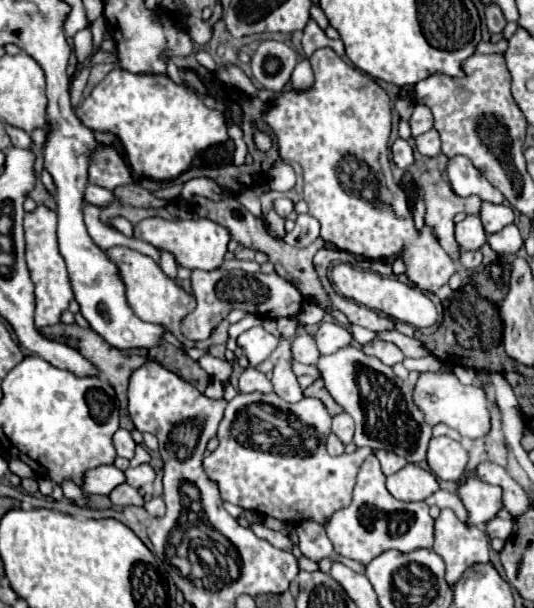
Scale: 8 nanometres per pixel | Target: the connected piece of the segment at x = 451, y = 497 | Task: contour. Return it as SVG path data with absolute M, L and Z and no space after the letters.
M437 490L437 492L435 492L435 494L431 494L425 502L427 502L429 506L437 504L439 508L451 508L451 510L457 514L457 518L459 518L461 522L465 522L465 520L467 520L467 510L463 508L463 504L461 504L461 500L457 498L457 494L455 494L455 492Z

